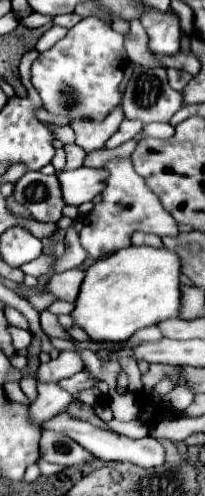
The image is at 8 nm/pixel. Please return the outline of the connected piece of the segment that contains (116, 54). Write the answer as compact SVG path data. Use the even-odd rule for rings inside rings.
M98 16L80 20L68 34L56 42L50 50L40 52L34 60L30 74L36 92L40 94L44 110L68 120L78 118L106 118L114 106L122 102L120 82L128 66L124 36Z

